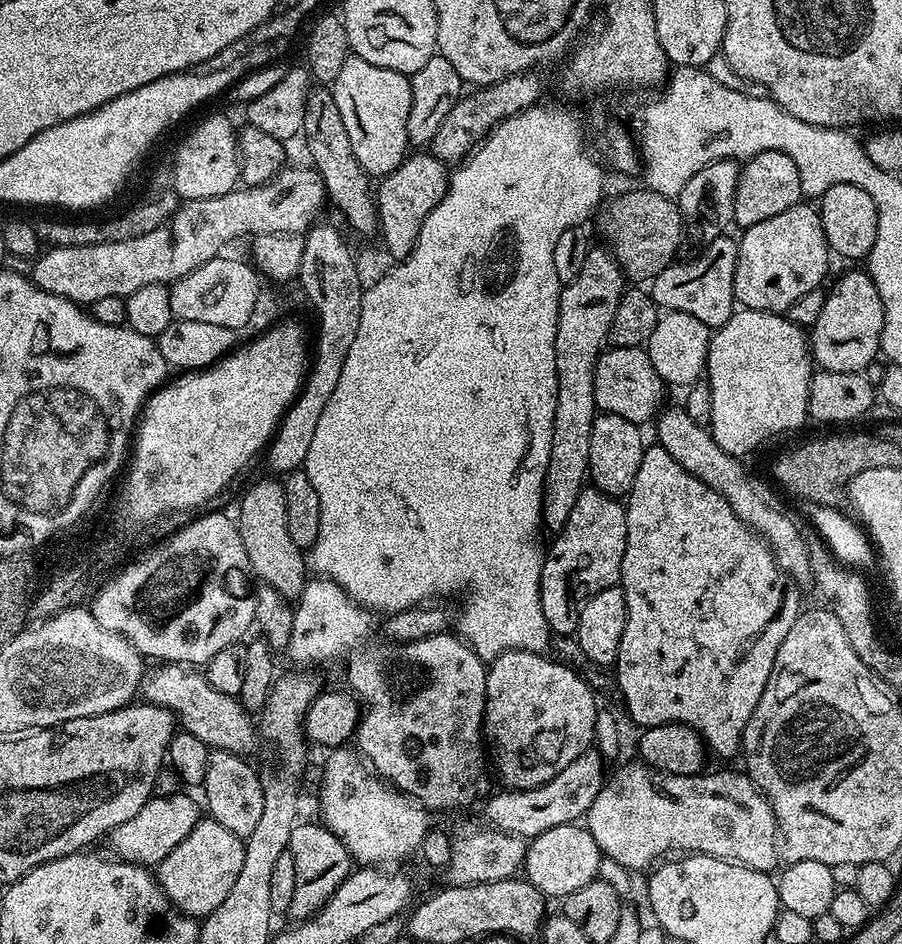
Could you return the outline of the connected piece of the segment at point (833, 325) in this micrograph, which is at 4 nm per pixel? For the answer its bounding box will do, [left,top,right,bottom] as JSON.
[810,270,883,373]

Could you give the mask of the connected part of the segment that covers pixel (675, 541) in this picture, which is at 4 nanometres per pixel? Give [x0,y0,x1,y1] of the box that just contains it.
[614,446,801,756]

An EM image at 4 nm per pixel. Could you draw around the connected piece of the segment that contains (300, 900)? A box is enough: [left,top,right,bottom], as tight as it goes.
[287,822,354,921]

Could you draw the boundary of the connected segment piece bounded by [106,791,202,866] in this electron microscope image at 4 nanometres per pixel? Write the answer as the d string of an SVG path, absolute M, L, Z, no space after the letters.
M178 791L173 796L153 795L149 798L146 806L142 806L142 810L138 810L138 814L130 818L130 822L122 822L122 826L108 833L106 843L113 848L111 851L119 859L130 864L159 864L160 860L166 858L166 854L170 854L170 850L174 850L174 846L178 846L178 842L182 842L182 838L186 838L186 834L190 834L190 830L194 830L194 826L202 819L201 805L196 805L190 797L184 795L183 791Z

